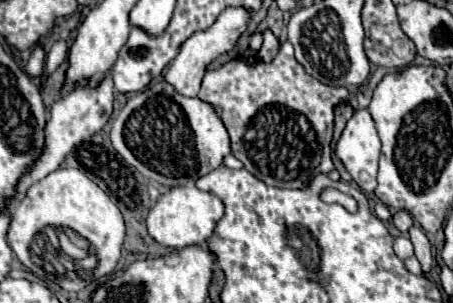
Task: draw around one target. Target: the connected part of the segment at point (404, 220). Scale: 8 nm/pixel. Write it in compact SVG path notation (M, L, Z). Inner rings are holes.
M395 211L393 213L393 225L401 231L401 235L407 235L407 229L413 225L413 219L407 211Z

